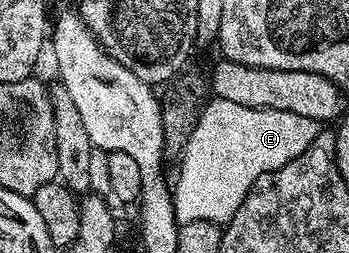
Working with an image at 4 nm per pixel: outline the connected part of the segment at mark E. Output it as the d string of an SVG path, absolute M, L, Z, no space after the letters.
M218 97L210 102L197 114L197 122L180 158L181 174L177 181L175 177L172 186L175 215L181 225L199 219L228 223L253 189L255 179L303 155L317 140L319 132L319 122L307 119L307 115L243 107L243 103Z

